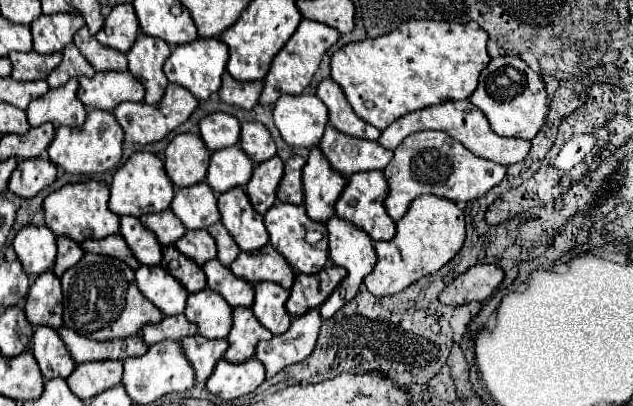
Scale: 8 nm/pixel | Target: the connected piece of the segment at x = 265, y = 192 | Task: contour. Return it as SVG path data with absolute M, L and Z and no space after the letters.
M276 155L264 163L260 163L254 169L254 175L250 179L250 183L246 185L246 193L250 197L252 207L264 215L276 201L276 187L282 179L282 159Z

